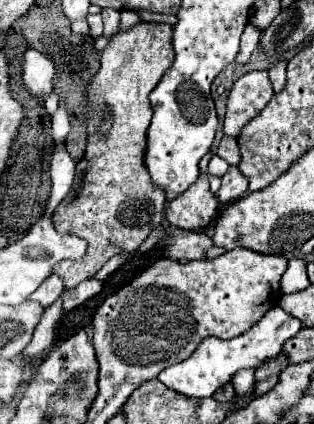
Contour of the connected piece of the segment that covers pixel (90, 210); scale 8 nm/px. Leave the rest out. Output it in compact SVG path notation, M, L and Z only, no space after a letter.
M139 22L129 30L117 32L101 54L101 70L93 78L91 102L109 106L113 128L105 138L99 138L95 136L97 118L89 124L87 152L77 164L73 188L53 214L59 232L77 234L89 244L81 260L63 260L55 266L55 274L63 276L67 290L93 278L109 258L135 252L165 218L165 192L151 184L143 168L143 152L153 116L147 96L175 58L171 28L171 24L163 22Z

